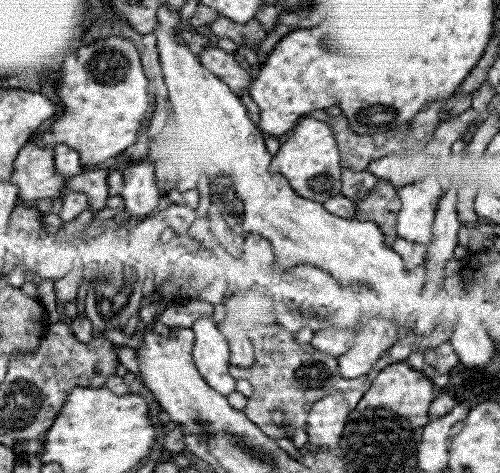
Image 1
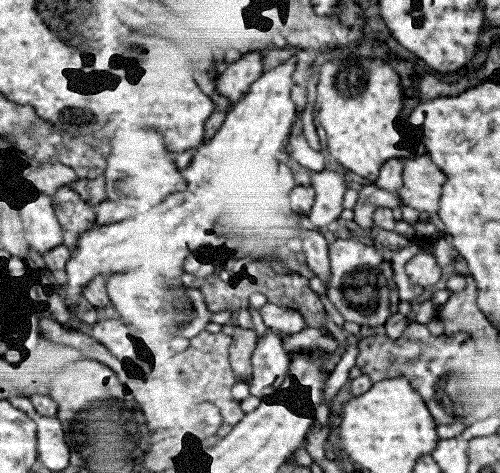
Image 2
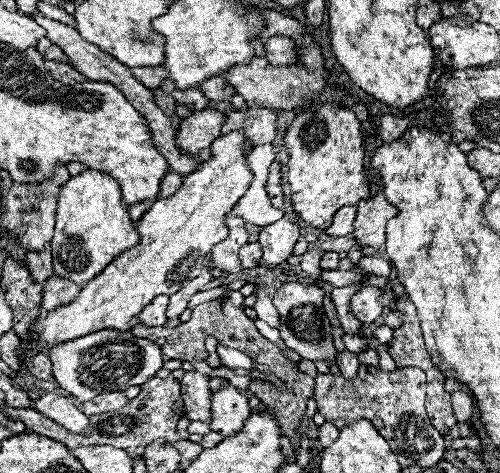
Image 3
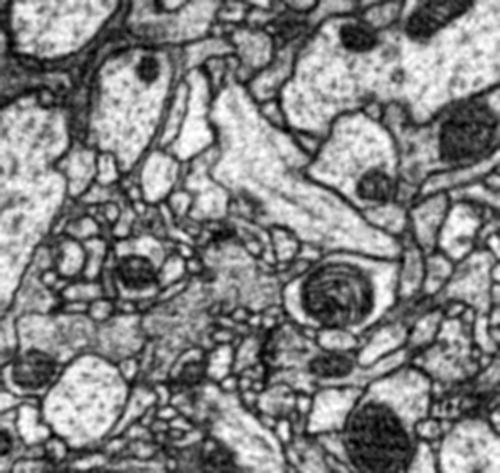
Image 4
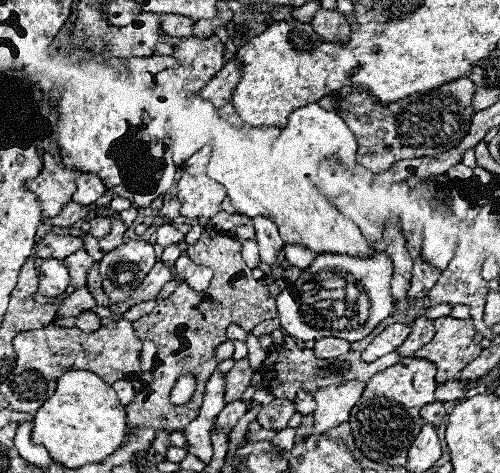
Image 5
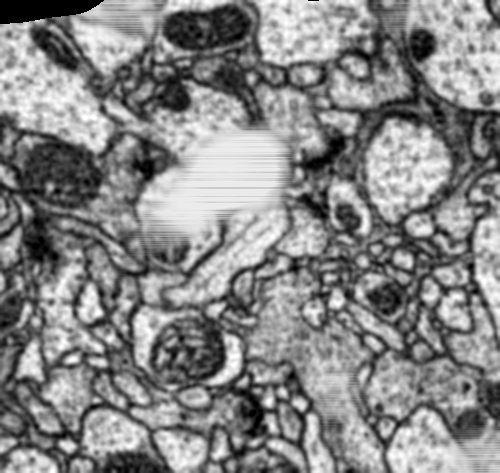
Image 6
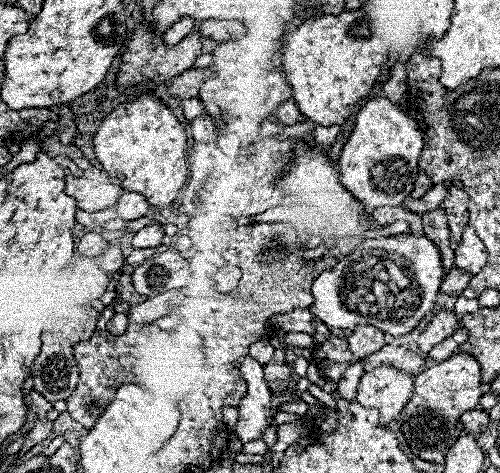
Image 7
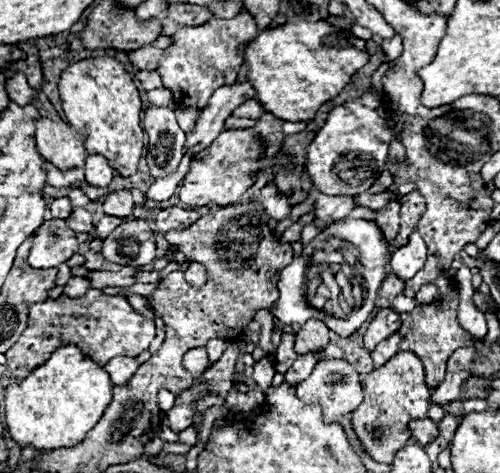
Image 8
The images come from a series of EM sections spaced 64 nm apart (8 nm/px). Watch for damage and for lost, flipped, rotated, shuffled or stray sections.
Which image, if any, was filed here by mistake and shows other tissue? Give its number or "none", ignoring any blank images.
none

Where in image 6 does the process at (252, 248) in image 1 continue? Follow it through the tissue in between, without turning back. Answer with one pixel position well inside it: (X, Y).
(243, 286)

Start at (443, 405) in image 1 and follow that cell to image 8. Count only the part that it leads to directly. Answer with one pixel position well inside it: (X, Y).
(425, 431)

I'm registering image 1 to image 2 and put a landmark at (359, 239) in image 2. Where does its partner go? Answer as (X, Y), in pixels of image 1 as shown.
(99, 229)

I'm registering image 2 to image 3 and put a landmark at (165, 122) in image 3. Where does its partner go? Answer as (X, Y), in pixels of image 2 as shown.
(213, 62)

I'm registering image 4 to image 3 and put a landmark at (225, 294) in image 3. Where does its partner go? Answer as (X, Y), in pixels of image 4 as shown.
(214, 243)

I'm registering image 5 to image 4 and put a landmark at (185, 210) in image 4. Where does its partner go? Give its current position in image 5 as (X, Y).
(182, 210)

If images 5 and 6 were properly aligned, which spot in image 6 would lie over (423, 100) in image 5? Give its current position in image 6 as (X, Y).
(67, 157)

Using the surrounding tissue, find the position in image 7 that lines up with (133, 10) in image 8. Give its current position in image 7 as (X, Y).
(161, 42)

